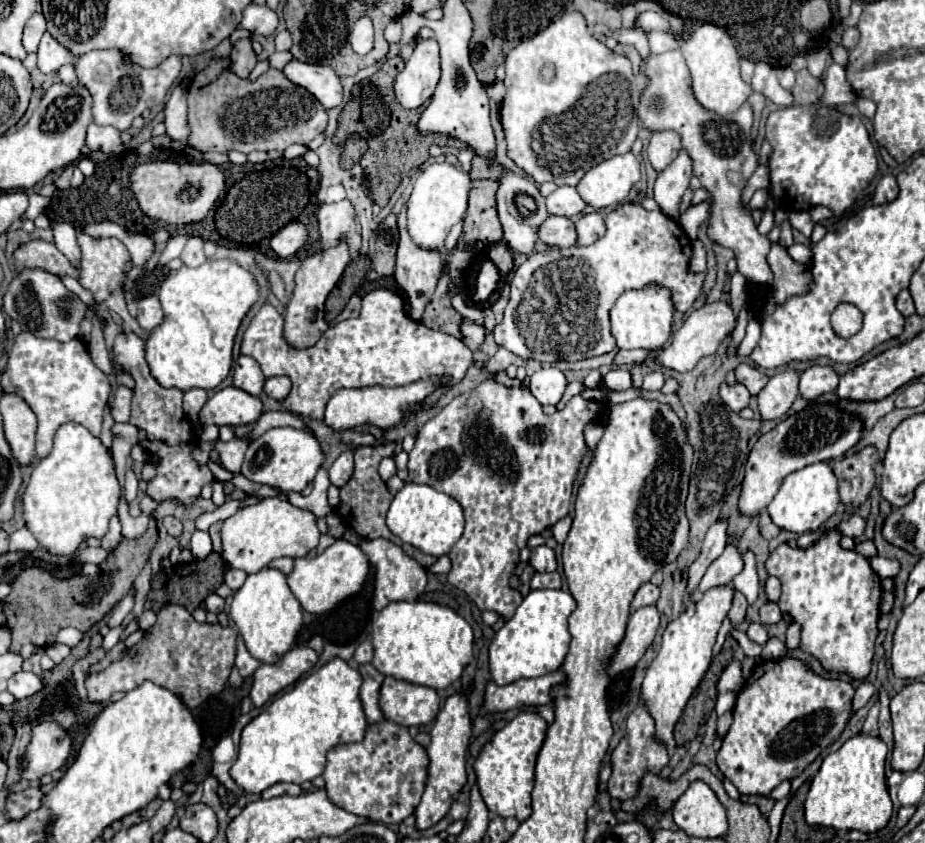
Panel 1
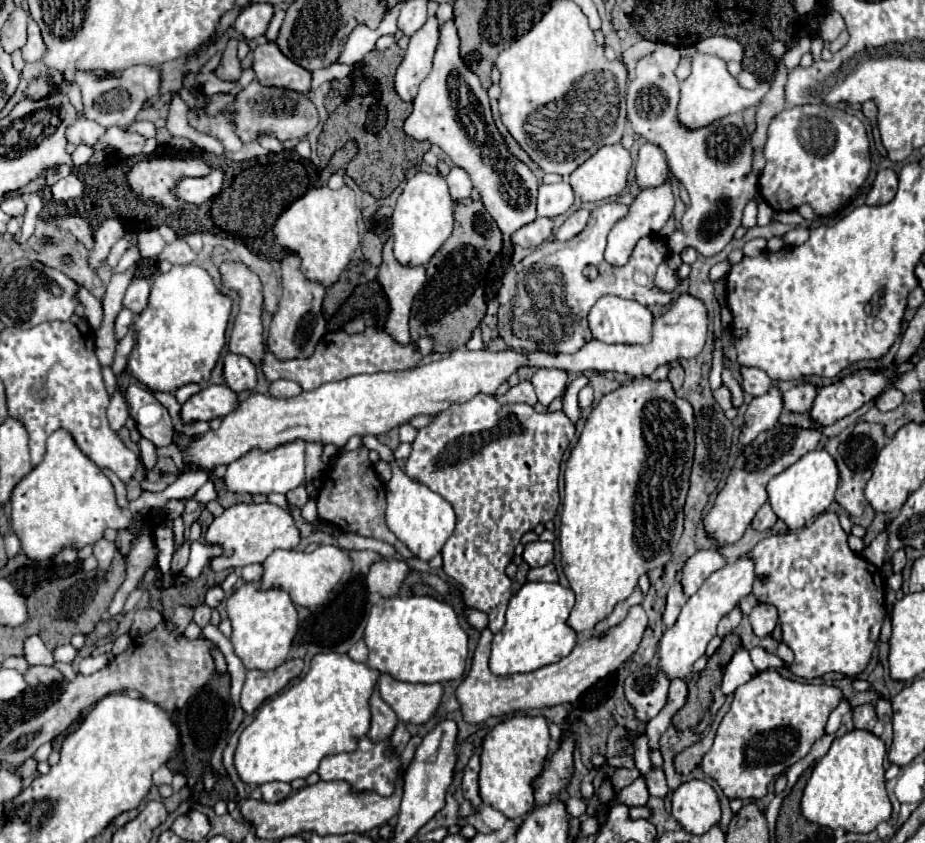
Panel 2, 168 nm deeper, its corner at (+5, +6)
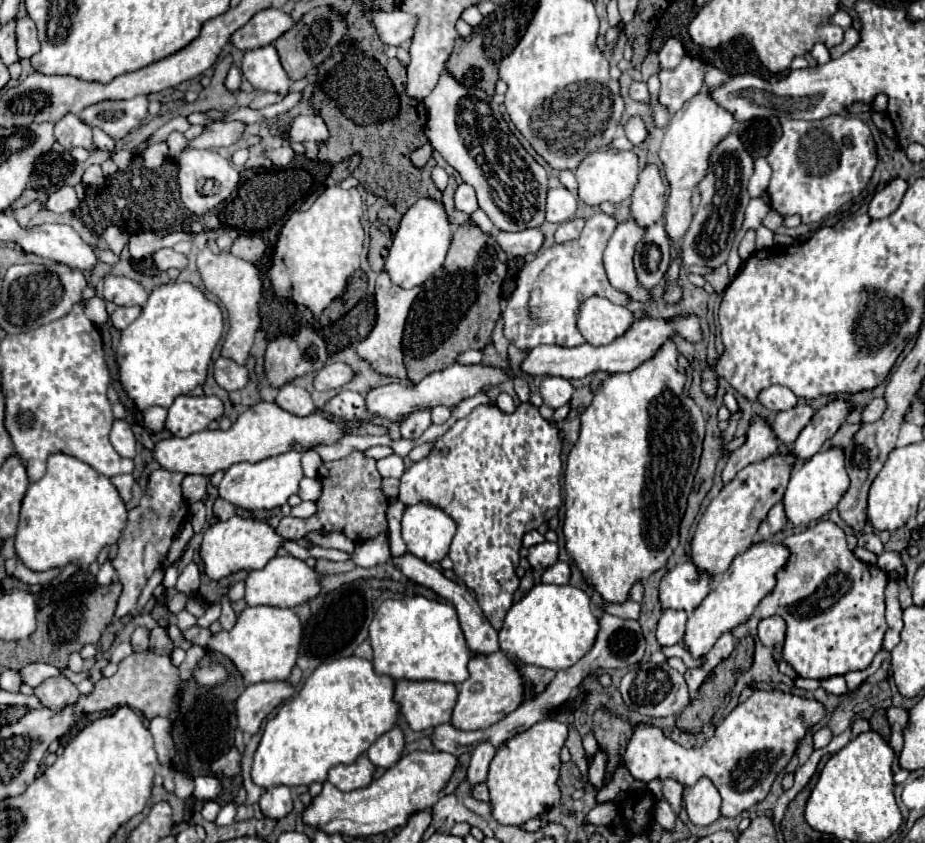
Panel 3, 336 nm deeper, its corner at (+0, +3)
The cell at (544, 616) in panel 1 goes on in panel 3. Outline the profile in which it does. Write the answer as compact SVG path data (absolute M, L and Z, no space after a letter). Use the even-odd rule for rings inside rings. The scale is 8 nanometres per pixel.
M538 583L532 591L512 605L498 633L500 651L514 661L546 669L568 669L578 663L594 645L598 617L590 609L590 595L574 585Z

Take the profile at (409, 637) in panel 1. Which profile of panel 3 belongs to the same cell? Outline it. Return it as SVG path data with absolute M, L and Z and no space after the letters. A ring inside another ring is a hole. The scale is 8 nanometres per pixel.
M426 597L386 599L370 623L370 643L374 649L374 671L378 675L412 681L434 679L454 685L468 679L466 665L470 651L452 603L430 601Z

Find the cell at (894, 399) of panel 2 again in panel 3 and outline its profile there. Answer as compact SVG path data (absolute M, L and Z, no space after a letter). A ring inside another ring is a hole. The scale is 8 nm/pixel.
M872 399L864 409L862 409L862 419L860 419L860 425L866 425L866 423L874 423L882 417L882 411L884 411L884 399Z

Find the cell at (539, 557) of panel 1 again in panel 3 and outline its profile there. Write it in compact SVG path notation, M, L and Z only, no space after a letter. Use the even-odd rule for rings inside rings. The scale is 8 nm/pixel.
M544 541L540 545L530 547L528 561L530 561L532 569L536 569L536 571L544 571L544 569L552 567L558 561L558 545Z

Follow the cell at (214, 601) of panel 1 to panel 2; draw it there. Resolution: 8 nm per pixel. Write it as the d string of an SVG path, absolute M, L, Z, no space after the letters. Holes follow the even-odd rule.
M199 604L199 606L195 608L195 616L193 616L193 620L203 628L203 626L209 622L209 618L211 618L211 610L213 610L213 608L209 608L207 604Z

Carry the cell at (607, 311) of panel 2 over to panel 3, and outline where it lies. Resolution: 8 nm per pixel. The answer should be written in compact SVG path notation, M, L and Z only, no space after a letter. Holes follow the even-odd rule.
M590 297L578 307L576 327L586 343L608 345L618 335L624 335L632 321L634 315L626 307L614 305L604 297Z

